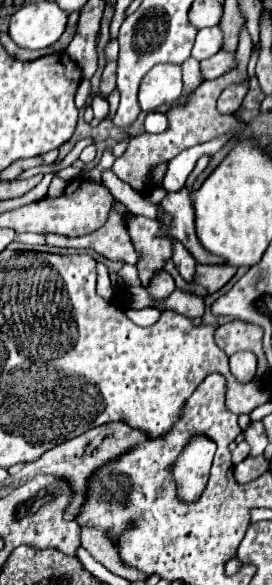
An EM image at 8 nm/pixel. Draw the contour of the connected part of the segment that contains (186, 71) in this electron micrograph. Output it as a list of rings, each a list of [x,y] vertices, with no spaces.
[[[190,57],[190,59],[182,63],[181,66],[182,81],[184,84],[181,95],[171,104],[160,105],[160,109],[156,109],[158,113],[168,113],[168,109],[172,109],[173,106],[177,104],[184,104],[187,95],[204,83],[204,77],[202,77],[202,73],[200,73],[200,61],[196,61],[194,57]]]

